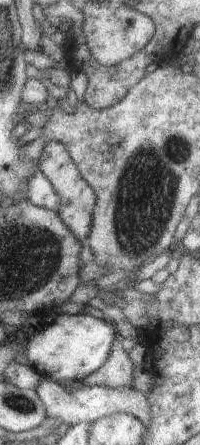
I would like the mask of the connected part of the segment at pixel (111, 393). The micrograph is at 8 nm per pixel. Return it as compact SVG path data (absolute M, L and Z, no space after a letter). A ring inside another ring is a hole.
M41 376L39 386L35 391L44 401L45 407L48 410L48 416L57 418L67 424L74 425L80 422L93 423L95 420L115 414L132 414L136 415L138 419L146 426L152 422L151 420L151 406L145 395L137 389L129 387L111 388L97 385L85 385L83 388L63 388L62 383L52 381L48 377Z

